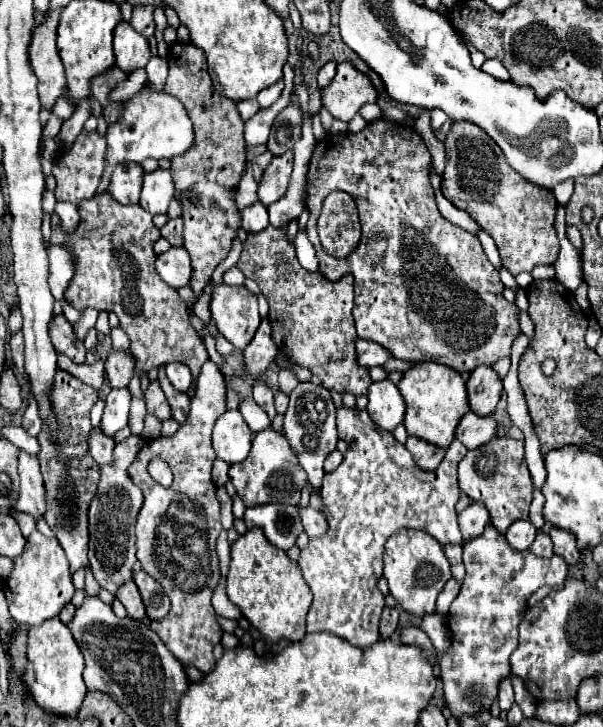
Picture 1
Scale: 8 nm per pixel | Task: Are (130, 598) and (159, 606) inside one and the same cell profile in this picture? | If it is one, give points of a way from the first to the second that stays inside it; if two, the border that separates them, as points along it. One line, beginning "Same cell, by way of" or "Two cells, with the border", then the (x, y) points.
Two cells, with the border (132, 578), (135, 582), (135, 585), (137, 585), (138, 587), (139, 593), (141, 594), (141, 599), (143, 600), (143, 605), (145, 606), (146, 621)

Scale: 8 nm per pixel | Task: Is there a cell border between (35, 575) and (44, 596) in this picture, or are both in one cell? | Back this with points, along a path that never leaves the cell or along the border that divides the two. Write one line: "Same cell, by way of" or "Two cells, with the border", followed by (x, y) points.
Same cell, by way of (44, 585)

